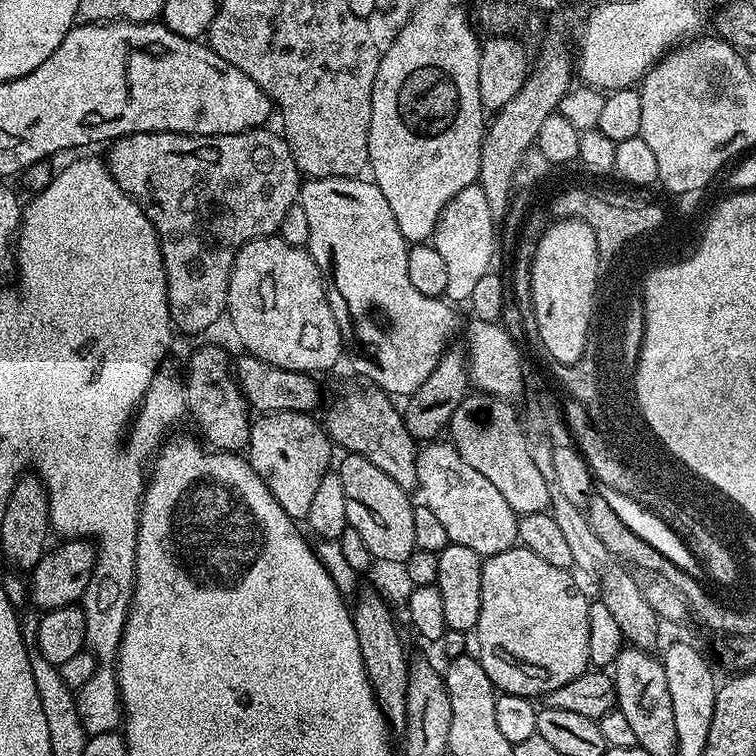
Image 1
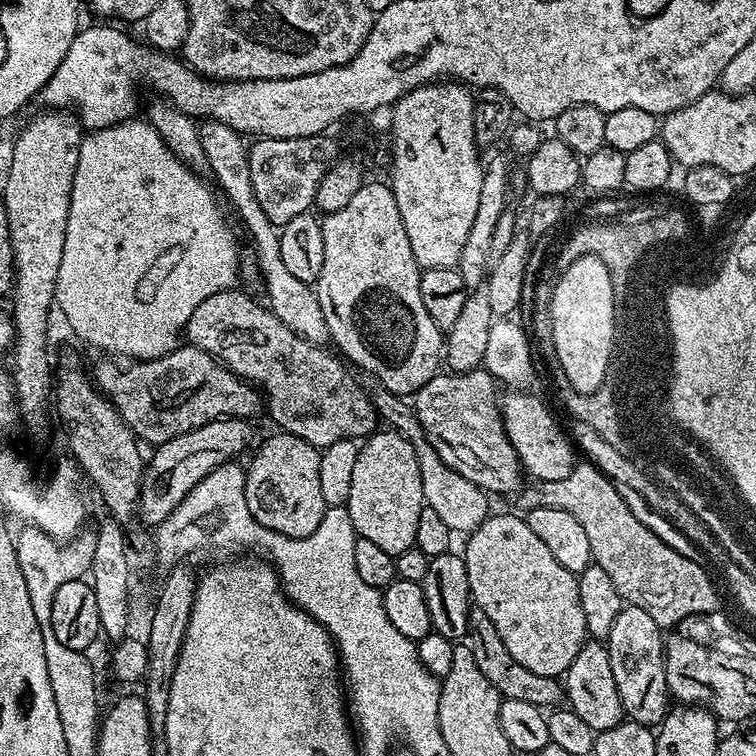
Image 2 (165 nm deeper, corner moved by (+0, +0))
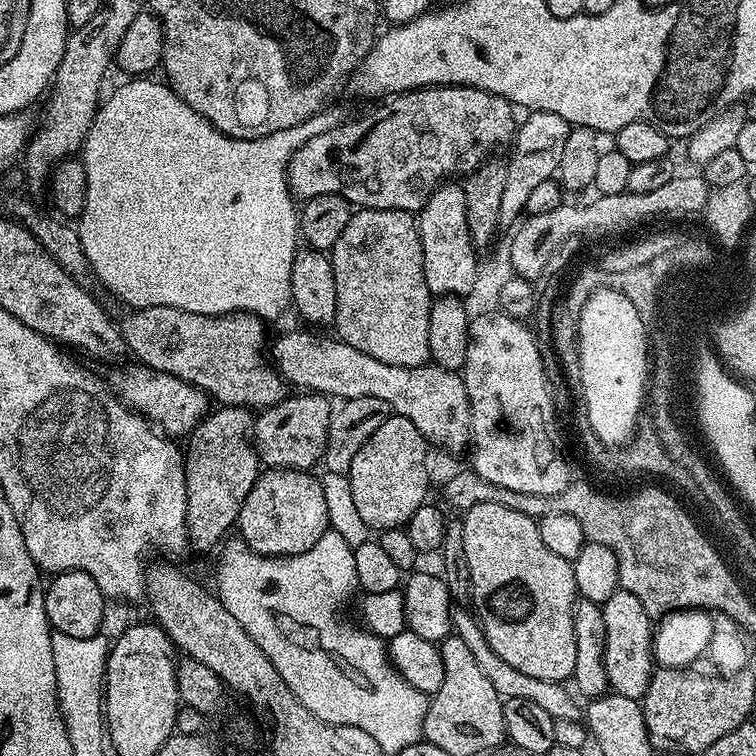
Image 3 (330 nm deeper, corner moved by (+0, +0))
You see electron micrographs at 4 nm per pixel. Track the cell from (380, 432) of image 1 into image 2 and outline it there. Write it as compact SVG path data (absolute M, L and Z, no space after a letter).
M233 286L225 292L210 294L194 314L190 314L190 322L184 327L183 335L193 348L200 348L215 356L221 364L225 364L235 376L241 376L249 384L260 389L265 401L267 415L272 415L277 429L294 434L306 442L310 442L321 450L330 447L339 440L356 440L367 438L377 431L378 413L371 396L364 391L359 379L348 373L349 365L335 351L319 344L312 344L288 329L271 311L260 304L252 296L239 292Z

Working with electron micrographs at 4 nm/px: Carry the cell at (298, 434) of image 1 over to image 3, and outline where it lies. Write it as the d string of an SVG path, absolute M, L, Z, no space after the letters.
M273 468L261 471L254 482L250 494L242 502L240 519L238 521L239 539L248 543L248 548L263 556L293 556L302 554L322 538L322 534L329 531L328 515L326 514L326 498L322 494L319 479L308 470L299 468Z

